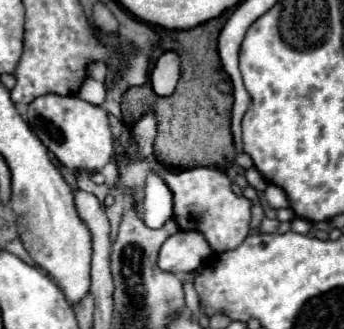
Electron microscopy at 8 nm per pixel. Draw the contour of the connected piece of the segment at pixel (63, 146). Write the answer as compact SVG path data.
M43 95L27 105L25 119L33 127L33 133L43 141L43 145L57 157L57 161L71 171L97 173L113 159L115 149L109 117L97 105L91 105L75 95Z

